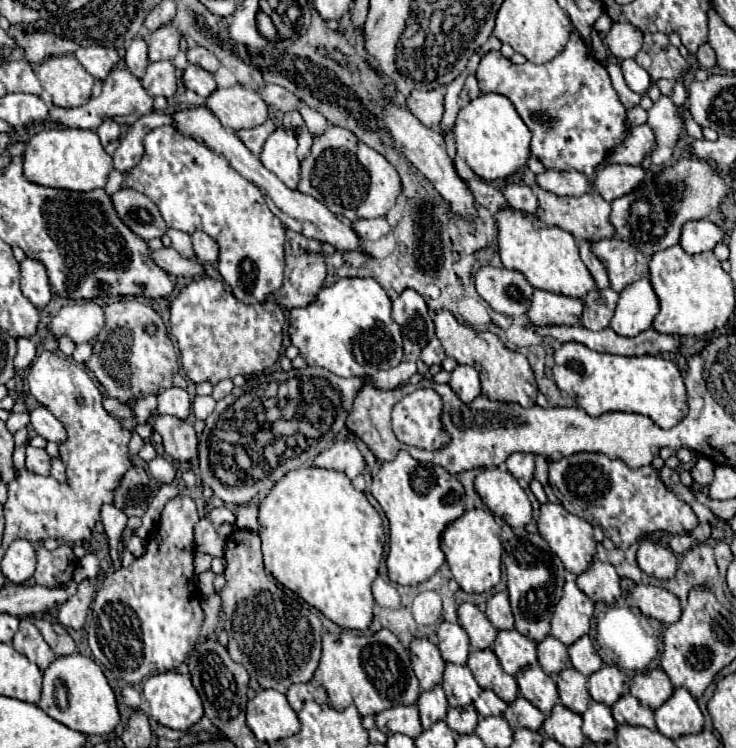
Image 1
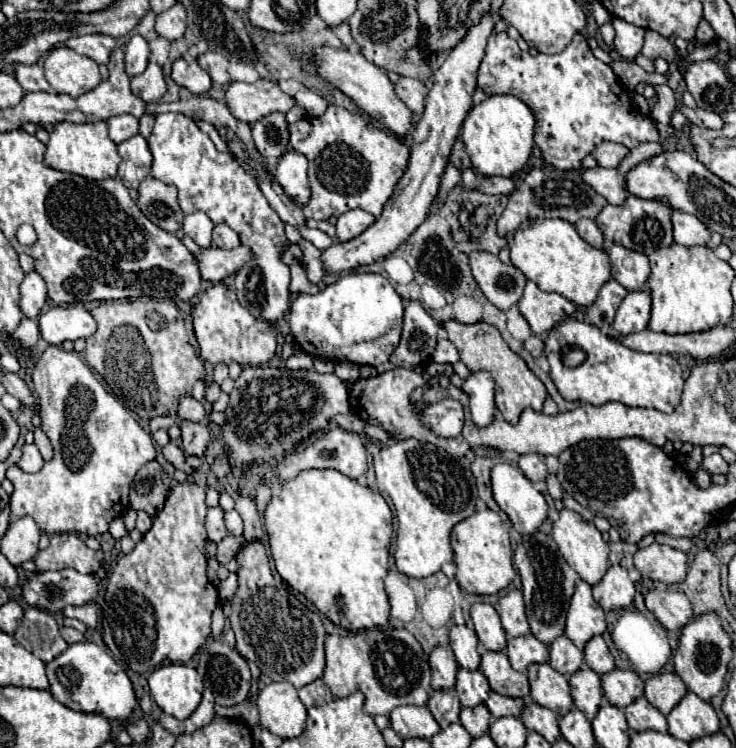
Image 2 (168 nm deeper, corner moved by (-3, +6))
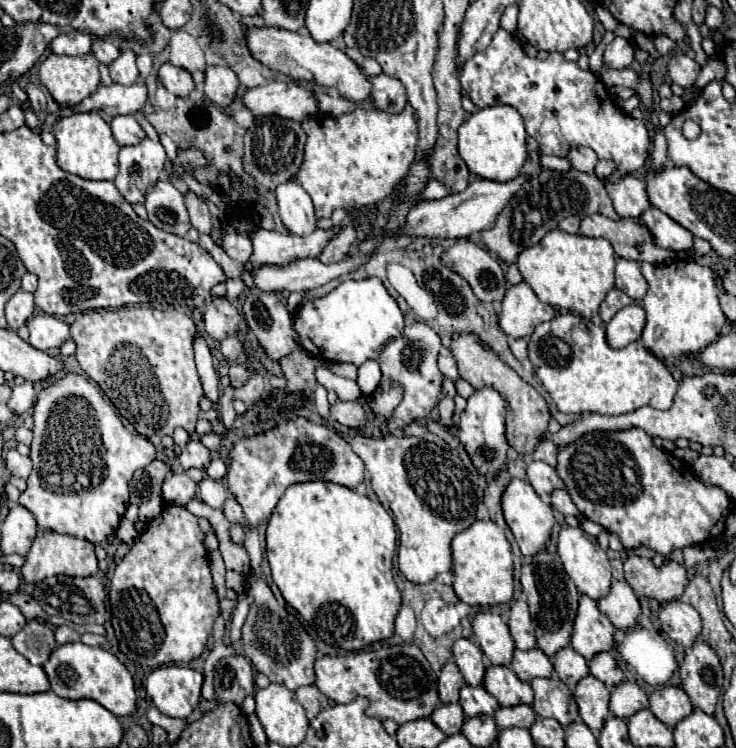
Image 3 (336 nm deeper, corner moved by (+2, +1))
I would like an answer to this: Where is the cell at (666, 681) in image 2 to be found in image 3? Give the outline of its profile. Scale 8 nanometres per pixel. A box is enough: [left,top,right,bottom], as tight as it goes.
[648,685,692,729]

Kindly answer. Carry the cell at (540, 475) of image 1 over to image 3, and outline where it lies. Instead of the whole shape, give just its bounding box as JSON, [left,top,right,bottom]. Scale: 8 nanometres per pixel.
[552,489,580,517]

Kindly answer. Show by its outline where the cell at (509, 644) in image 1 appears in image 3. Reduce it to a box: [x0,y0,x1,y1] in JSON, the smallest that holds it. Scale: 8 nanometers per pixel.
[510,647,554,681]

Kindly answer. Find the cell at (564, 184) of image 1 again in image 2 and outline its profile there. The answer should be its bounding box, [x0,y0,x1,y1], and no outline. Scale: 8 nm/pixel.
[583,166,629,206]

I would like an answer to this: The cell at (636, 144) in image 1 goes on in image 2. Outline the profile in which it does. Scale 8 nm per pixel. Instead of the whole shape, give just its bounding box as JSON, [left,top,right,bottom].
[591,142,627,168]

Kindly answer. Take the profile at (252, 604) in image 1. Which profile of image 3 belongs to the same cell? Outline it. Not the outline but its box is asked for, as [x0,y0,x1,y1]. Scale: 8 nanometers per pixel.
[242,573,316,691]

